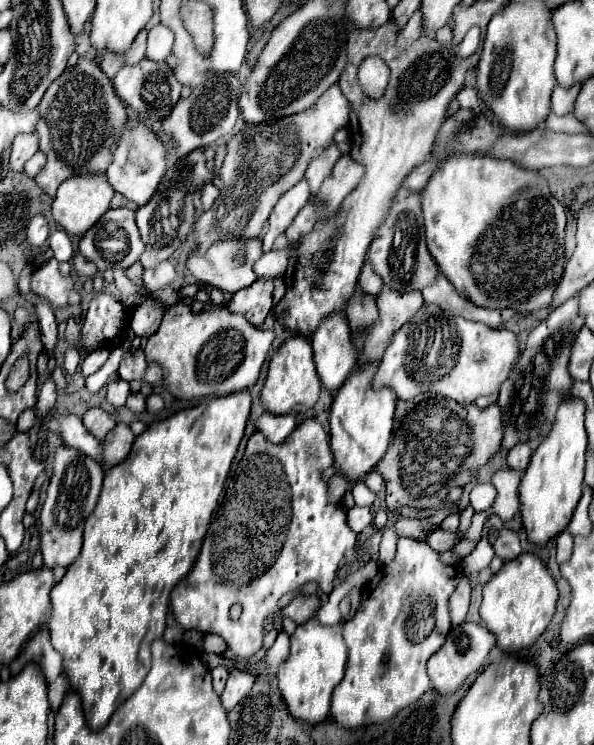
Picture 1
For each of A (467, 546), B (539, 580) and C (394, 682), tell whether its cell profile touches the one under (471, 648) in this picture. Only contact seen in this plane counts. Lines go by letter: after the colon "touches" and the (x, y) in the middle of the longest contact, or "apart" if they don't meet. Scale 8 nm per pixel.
A: apart
B: touches (491, 633)
C: touches (429, 658)

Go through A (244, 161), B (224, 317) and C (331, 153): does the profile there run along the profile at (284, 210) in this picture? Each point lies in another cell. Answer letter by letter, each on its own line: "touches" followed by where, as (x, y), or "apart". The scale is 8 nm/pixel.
A: touches (279, 198)
B: apart
C: touches (308, 185)

